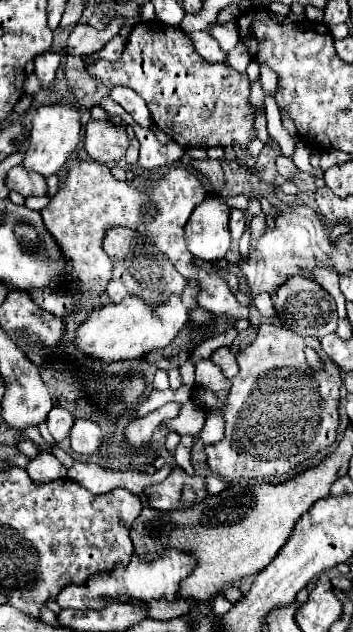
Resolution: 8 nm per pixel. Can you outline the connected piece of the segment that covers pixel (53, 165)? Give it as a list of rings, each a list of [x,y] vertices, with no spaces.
[[[47,103],[41,105],[33,115],[33,129],[31,129],[31,145],[27,149],[27,157],[23,167],[29,171],[37,171],[43,177],[57,173],[69,155],[77,149],[81,137],[81,111],[71,103]]]

